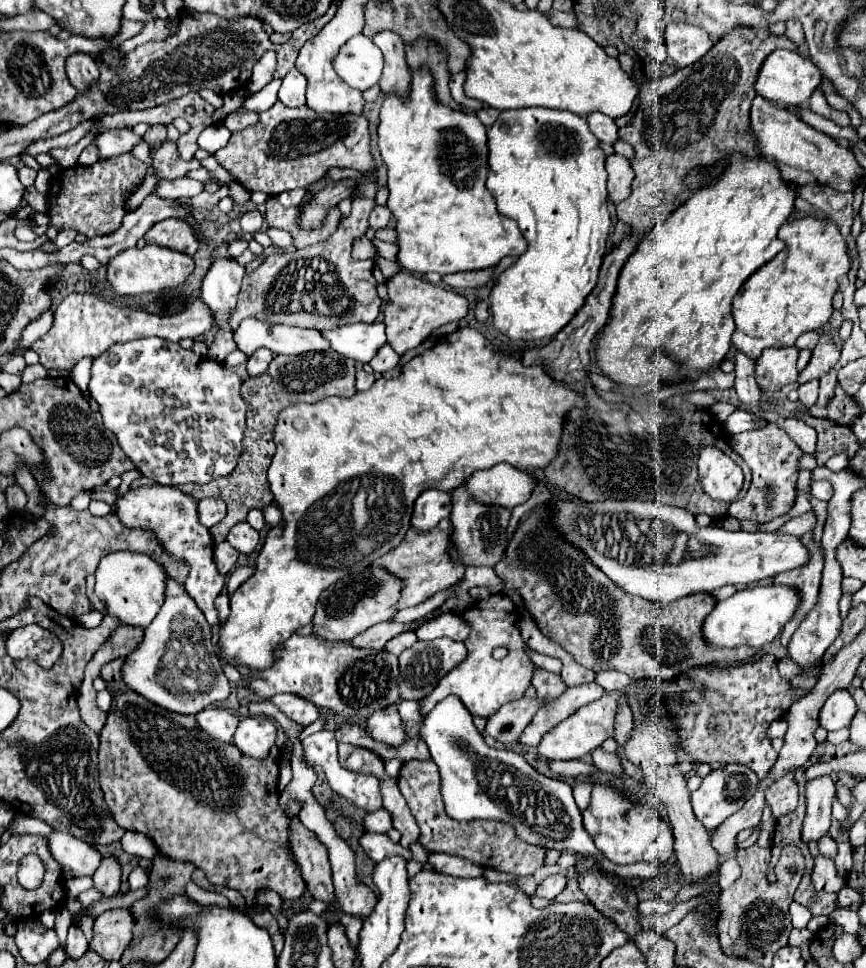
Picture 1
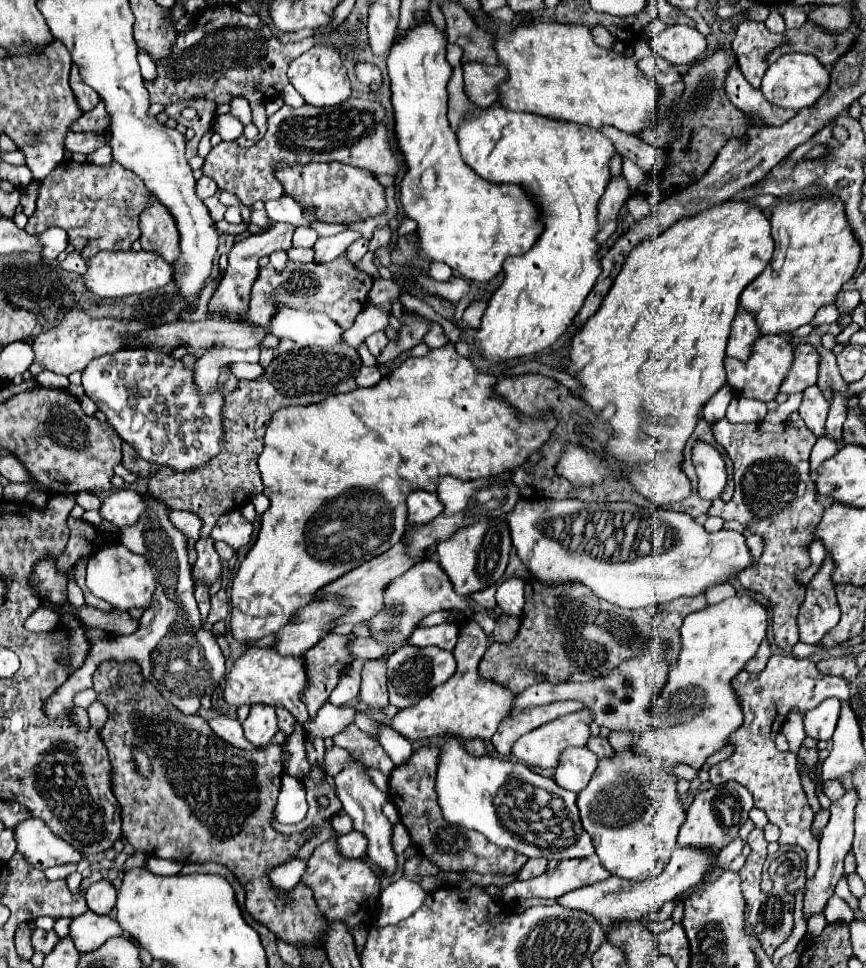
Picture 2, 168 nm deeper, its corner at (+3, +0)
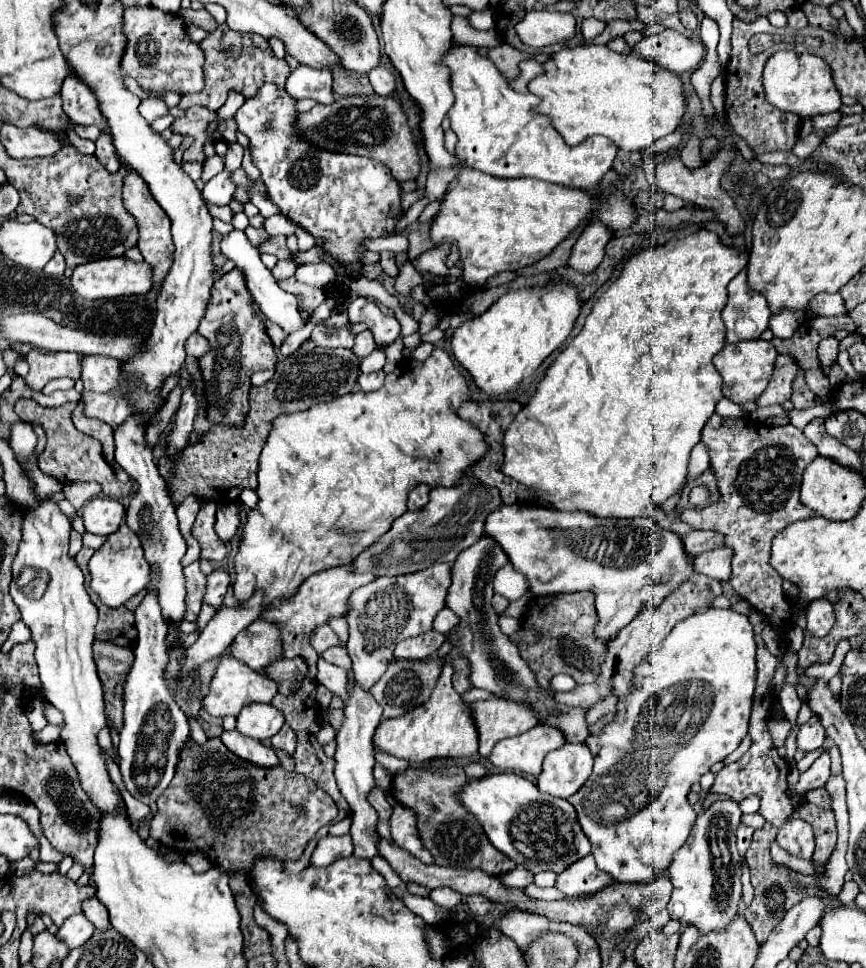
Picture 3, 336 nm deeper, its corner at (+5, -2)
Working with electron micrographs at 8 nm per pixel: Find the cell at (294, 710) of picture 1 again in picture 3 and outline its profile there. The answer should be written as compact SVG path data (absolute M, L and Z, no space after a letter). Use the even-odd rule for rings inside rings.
M284 725L284 727L280 729L280 733L276 733L276 735L272 737L272 747L284 749L284 751L288 751L288 753L292 755L294 749L296 749L296 733L294 733L294 729L290 729L288 725Z

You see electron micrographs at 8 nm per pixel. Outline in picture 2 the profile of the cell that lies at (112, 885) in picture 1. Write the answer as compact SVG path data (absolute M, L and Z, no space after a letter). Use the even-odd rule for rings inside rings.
M102 879L86 889L86 903L90 911L98 915L110 915L116 903L116 889L108 879Z

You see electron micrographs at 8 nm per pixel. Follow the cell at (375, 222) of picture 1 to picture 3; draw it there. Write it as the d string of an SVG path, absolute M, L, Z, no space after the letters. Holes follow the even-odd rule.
M382 251L382 253L380 253L380 265L382 265L382 269L384 269L386 275L390 275L390 277L396 277L396 275L398 275L398 267L396 267L394 253Z

